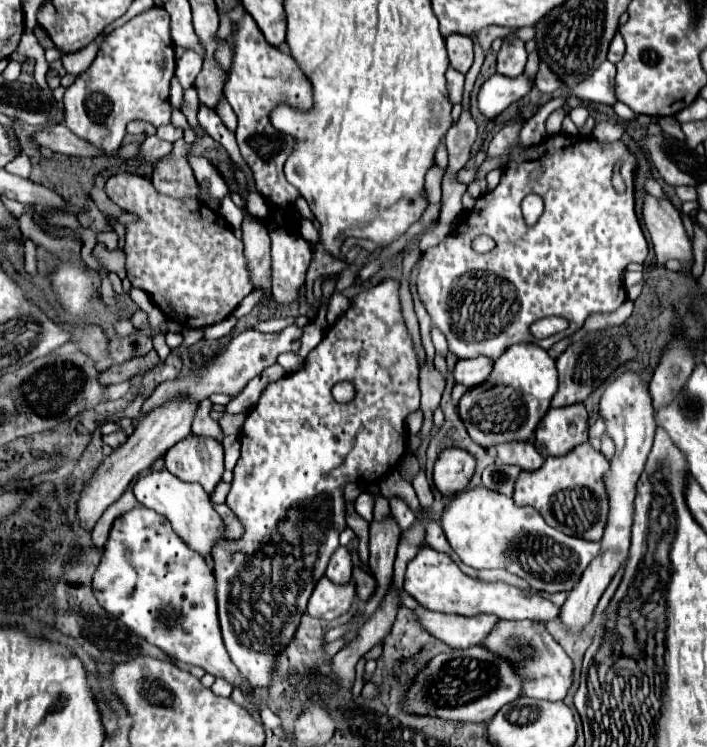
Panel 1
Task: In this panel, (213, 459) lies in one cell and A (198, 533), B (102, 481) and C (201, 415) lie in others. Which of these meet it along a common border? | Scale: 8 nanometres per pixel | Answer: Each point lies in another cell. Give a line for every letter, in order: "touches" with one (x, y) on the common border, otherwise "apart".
A: touches (187, 480)
B: touches (174, 444)
C: touches (207, 436)

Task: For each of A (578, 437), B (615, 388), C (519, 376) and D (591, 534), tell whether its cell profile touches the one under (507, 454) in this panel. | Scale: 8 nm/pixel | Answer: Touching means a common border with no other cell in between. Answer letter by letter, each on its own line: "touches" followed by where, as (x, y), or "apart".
A: touches (537, 449)
B: apart
C: touches (512, 440)
D: touches (535, 468)

